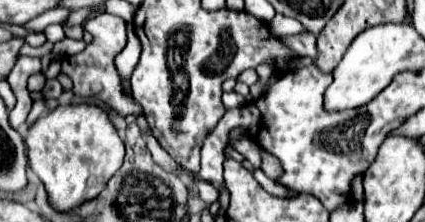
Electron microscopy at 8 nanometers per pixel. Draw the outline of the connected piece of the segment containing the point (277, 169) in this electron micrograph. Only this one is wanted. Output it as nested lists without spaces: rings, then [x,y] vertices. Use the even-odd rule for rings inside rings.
[[[260,148],[260,154],[262,154],[262,172],[272,178],[272,180],[278,180],[278,176],[282,176],[282,164],[278,164],[278,160],[274,160],[274,156],[270,156],[270,152],[266,152],[264,148]]]

